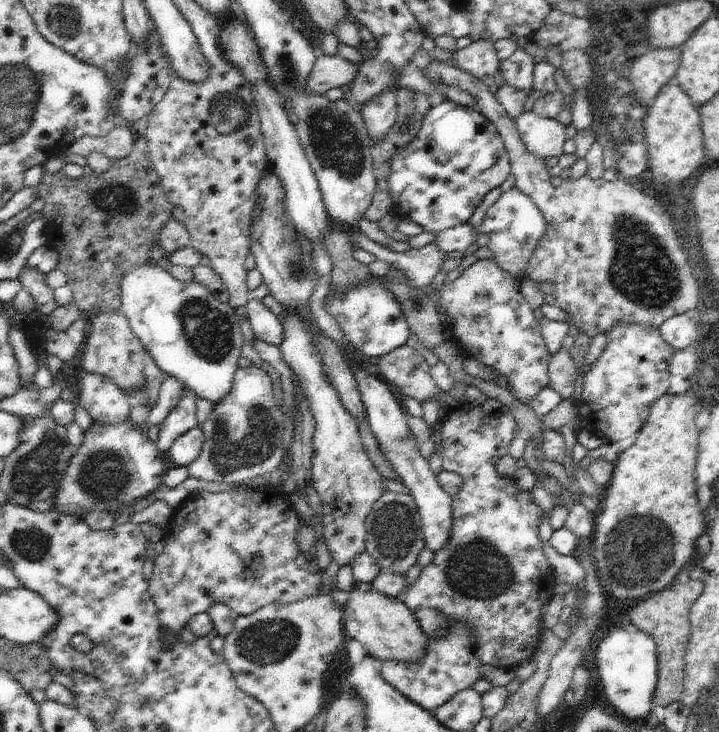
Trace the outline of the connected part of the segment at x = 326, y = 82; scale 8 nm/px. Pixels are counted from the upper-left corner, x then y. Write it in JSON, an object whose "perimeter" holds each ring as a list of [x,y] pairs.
{"perimeter":[[[323,54],[321,58],[317,58],[315,68],[311,70],[307,86],[315,94],[323,96],[329,88],[341,88],[345,84],[351,84],[353,78],[359,74],[359,70],[361,70],[361,62],[353,64],[343,60],[339,54],[333,56]]]}

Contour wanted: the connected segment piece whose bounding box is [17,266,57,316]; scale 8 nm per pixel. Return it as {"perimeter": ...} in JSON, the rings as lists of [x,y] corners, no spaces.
{"perimeter":[[[23,266],[17,280],[21,282],[23,290],[31,292],[33,302],[35,302],[35,310],[43,316],[51,316],[53,310],[57,308],[57,304],[53,302],[53,292],[49,292],[49,288],[45,288],[45,276],[41,272],[37,272],[35,268]]]}

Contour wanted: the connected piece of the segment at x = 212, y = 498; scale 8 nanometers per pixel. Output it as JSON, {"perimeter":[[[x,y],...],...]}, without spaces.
{"perimeter":[[[261,486],[257,490],[231,490],[231,492],[195,492],[175,510],[163,528],[163,552],[153,560],[153,574],[149,582],[149,594],[157,606],[157,618],[161,622],[161,634],[165,638],[163,648],[173,646],[173,638],[179,638],[179,630],[187,626],[187,620],[195,614],[203,614],[211,604],[225,604],[235,616],[249,616],[255,610],[271,604],[295,604],[307,598],[319,596],[321,576],[325,570],[317,568],[315,558],[307,558],[299,550],[297,532],[301,518],[293,510],[291,500],[283,490],[275,486]]]}

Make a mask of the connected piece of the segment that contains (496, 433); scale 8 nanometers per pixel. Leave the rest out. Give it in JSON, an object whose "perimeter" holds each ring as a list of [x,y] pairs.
{"perimeter":[[[471,406],[455,408],[455,410],[451,410],[443,420],[439,420],[439,440],[441,440],[441,454],[439,454],[439,458],[441,458],[441,462],[443,462],[443,464],[441,464],[441,472],[455,472],[455,474],[459,474],[459,476],[463,478],[461,490],[451,496],[451,536],[449,536],[449,540],[445,542],[445,546],[433,556],[431,564],[427,564],[427,566],[421,570],[421,574],[417,576],[417,580],[415,580],[403,594],[397,596],[397,600],[399,600],[401,604],[405,604],[405,606],[411,610],[413,618],[419,622],[419,626],[421,626],[421,630],[425,632],[427,638],[437,638],[439,632],[447,628],[447,620],[449,620],[449,618],[451,618],[451,620],[457,620],[457,622],[469,624],[469,628],[473,628],[473,630],[479,634],[475,656],[481,660],[481,666],[493,666],[493,668],[513,668],[513,666],[515,666],[515,660],[517,660],[519,656],[533,654],[533,652],[537,650],[537,642],[539,642],[541,632],[543,632],[541,608],[547,606],[547,602],[551,600],[551,594],[553,594],[553,590],[551,590],[553,578],[551,578],[551,576],[545,576],[547,570],[549,570],[549,562],[547,562],[545,552],[543,552],[545,546],[537,540],[537,526],[539,526],[539,520],[541,520],[541,512],[539,512],[537,504],[533,502],[531,492],[519,490],[517,484],[513,482],[513,478],[503,478],[503,476],[497,476],[497,472],[495,472],[499,458],[501,458],[503,454],[507,454],[509,444],[511,444],[513,438],[517,438],[517,434],[519,434],[519,426],[517,426],[517,422],[515,422],[515,418],[513,418],[511,412],[505,412],[505,414],[501,414],[501,412],[499,412],[499,414],[497,414],[497,412],[493,412],[493,414],[483,414],[481,406],[477,406],[477,408],[471,408]]]}

